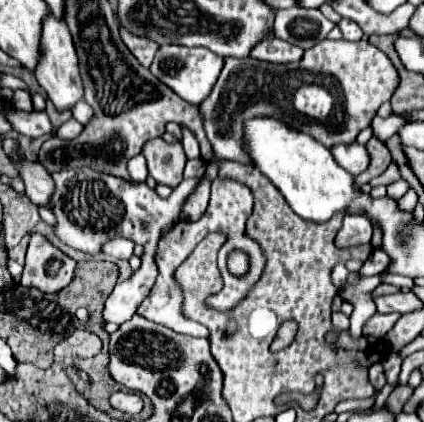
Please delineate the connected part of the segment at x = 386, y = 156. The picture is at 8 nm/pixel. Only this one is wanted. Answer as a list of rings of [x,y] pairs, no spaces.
[[[371,138],[365,148],[367,148],[367,152],[369,152],[369,156],[371,156],[371,162],[369,162],[369,168],[367,168],[361,176],[355,178],[355,180],[357,180],[357,188],[363,186],[363,184],[367,184],[371,178],[383,174],[383,172],[387,170],[387,166],[391,164],[391,154],[389,154],[387,146],[385,146],[381,140]]]

